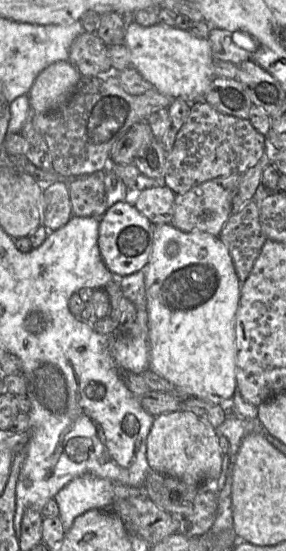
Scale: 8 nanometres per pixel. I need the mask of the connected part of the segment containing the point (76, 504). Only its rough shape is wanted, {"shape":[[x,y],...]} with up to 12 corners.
{"shape":[[92,474],[79,476],[54,497],[65,533],[92,509],[144,494]]}

